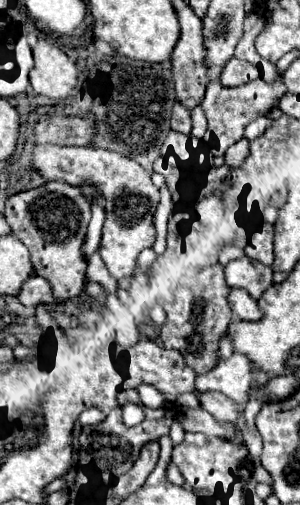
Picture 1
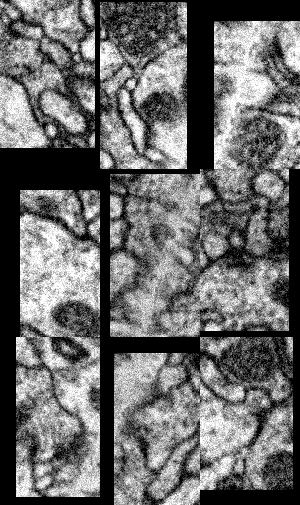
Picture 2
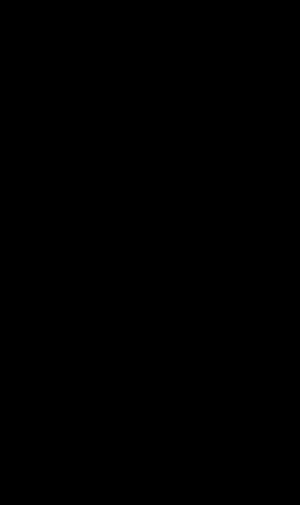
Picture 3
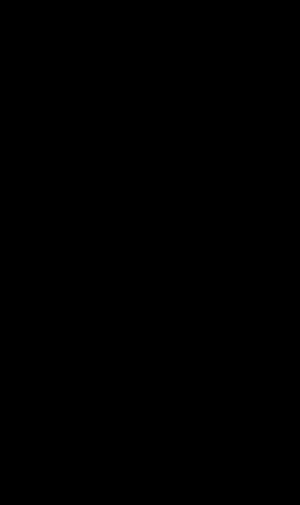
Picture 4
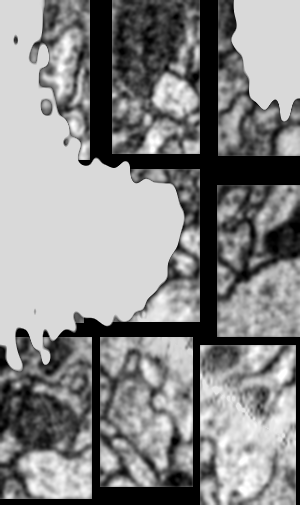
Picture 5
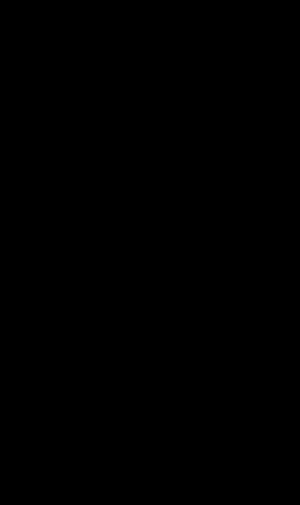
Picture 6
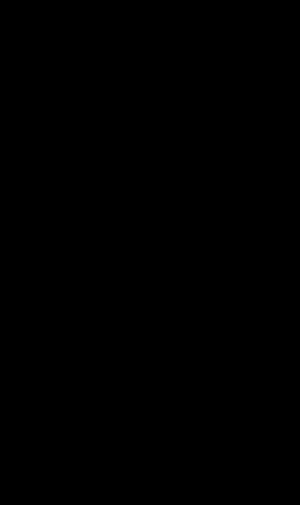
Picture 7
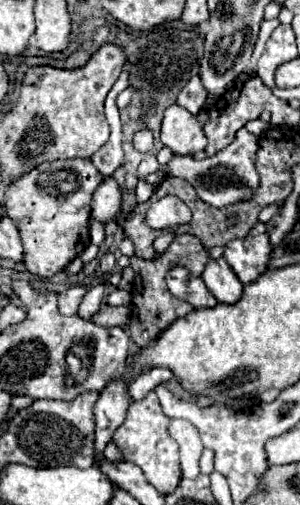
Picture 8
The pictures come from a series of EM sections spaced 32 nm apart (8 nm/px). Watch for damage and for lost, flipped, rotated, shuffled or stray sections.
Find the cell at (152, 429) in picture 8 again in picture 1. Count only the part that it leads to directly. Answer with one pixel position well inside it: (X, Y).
(208, 463)

